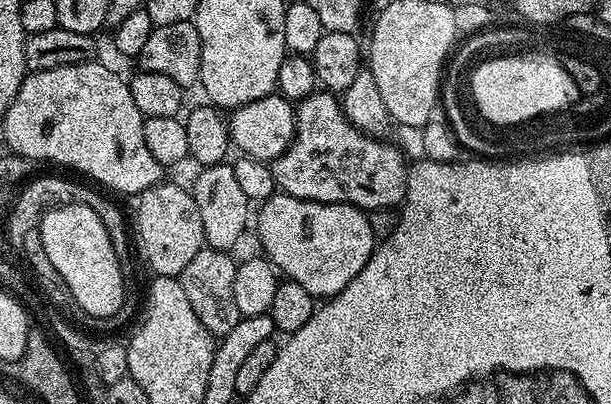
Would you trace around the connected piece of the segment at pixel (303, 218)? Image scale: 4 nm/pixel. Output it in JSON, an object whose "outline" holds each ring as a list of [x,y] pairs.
{"outline":[[[282,191],[258,206],[253,229],[254,225],[267,260],[286,280],[301,283],[316,299],[335,297],[349,287],[357,271],[369,263],[377,244],[367,213],[356,205],[306,201]]]}

